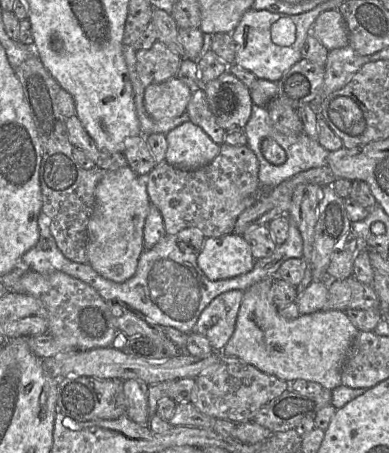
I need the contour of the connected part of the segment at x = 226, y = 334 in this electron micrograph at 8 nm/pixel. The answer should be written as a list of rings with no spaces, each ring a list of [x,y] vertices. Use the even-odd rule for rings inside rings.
[[[230,290],[218,295],[198,318],[194,332],[206,337],[216,352],[223,350],[235,330],[243,294]]]

